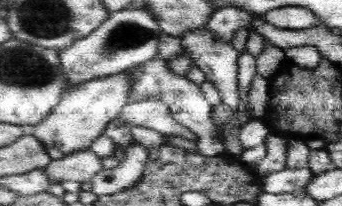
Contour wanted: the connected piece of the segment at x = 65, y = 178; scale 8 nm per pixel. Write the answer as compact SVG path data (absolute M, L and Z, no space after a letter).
M89 148L74 152L62 159L52 160L44 170L46 170L46 175L51 183L82 184L90 182L94 175L98 175L104 168L100 157Z

